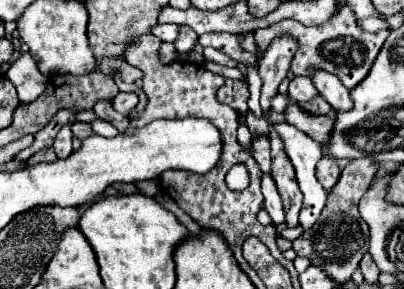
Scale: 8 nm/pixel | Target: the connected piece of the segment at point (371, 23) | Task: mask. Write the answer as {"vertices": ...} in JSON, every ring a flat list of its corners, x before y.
{"vertices":[[364,18,364,20,360,20,360,28,368,30,368,32,378,32,382,28,388,28,388,24,382,18]]}

